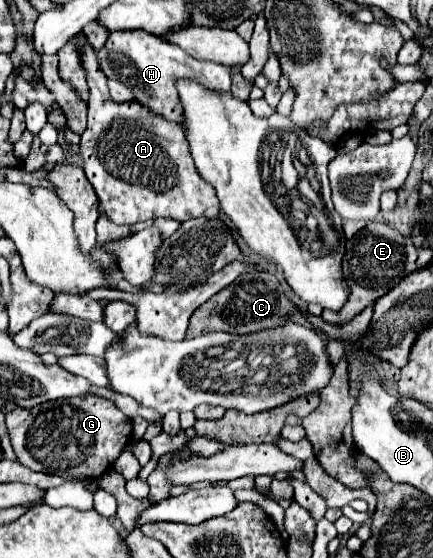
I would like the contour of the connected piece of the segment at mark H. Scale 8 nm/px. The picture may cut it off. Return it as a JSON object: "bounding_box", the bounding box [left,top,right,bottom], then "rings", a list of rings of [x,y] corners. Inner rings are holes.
{"bounding_box":[96,29,232,121],"rings":[[[142,29],[134,31],[112,31],[108,35],[106,45],[102,51],[96,51],[98,65],[102,67],[102,73],[108,79],[116,79],[130,87],[134,91],[134,99],[138,103],[150,107],[150,111],[166,117],[168,121],[182,121],[182,107],[178,101],[178,93],[174,87],[174,79],[188,77],[198,81],[204,87],[218,89],[218,91],[230,91],[230,75],[232,69],[228,65],[212,63],[212,61],[198,61],[190,55],[186,55],[180,47],[174,47],[174,43],[166,41],[164,37],[150,35]]]}

